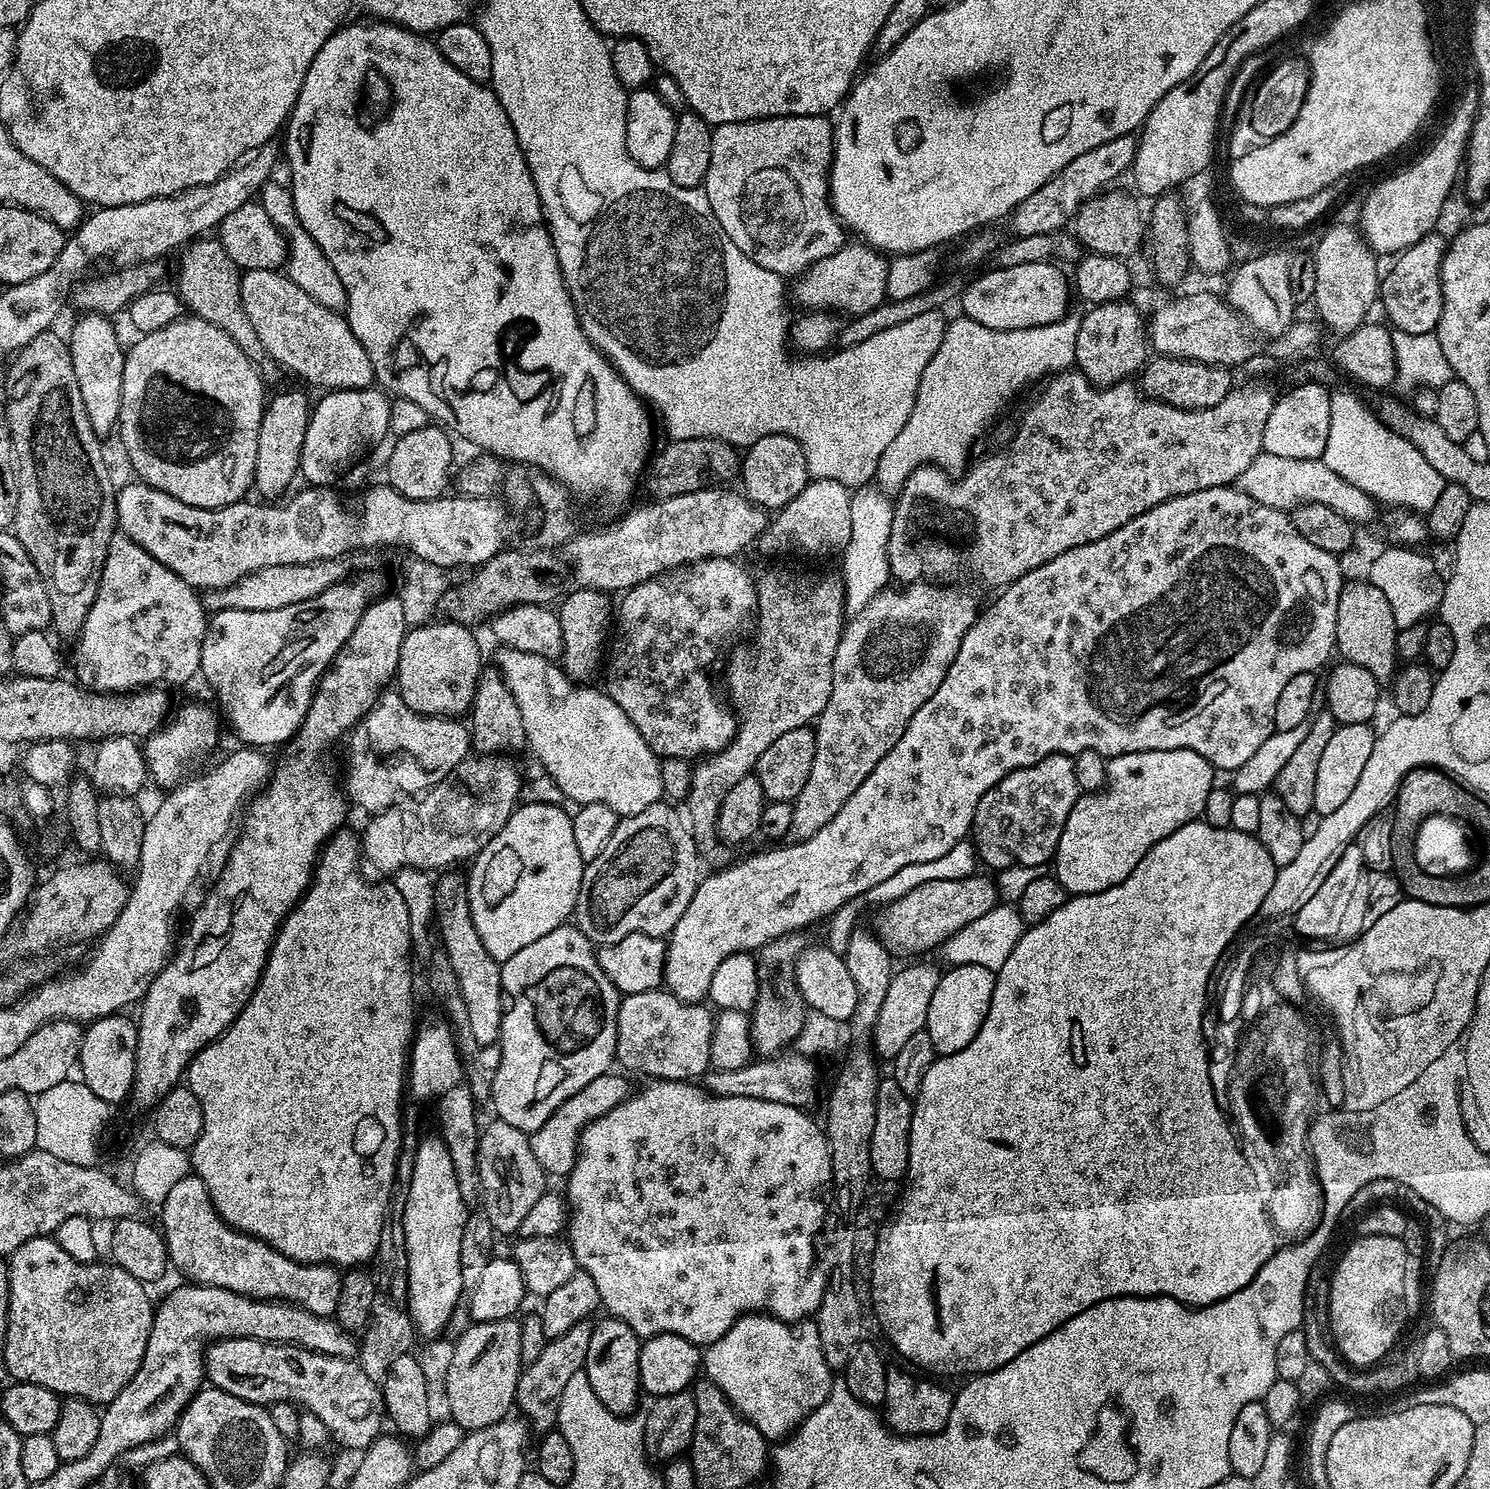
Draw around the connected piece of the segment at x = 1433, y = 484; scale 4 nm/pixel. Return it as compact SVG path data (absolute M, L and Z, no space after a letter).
M1332 392L1330 402L1330 438L1326 438L1326 450L1323 454L1323 462L1334 470L1346 482L1358 486L1367 496L1373 500L1384 504L1397 504L1397 509L1411 510L1417 514L1426 514L1430 506L1434 506L1434 501L1438 499L1438 494L1442 494L1445 481L1426 458L1406 438L1402 438L1394 430L1390 430L1380 421L1379 415L1375 411L1368 412L1368 408L1356 396L1351 396L1348 392Z

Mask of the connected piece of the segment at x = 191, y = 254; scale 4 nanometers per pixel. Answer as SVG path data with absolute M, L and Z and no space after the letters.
M197 238L187 245L179 256L180 277L177 278L174 288L183 307L191 315L200 316L206 322L218 326L218 330L226 330L226 334L230 334L230 338L238 342L242 354L246 354L246 358L253 360L265 381L272 382L272 379L282 372L281 365L268 355L262 346L262 338L258 338L258 333L254 330L254 325L250 323L250 318L246 318L246 310L242 306L242 294L240 293L242 272L231 261L219 239Z

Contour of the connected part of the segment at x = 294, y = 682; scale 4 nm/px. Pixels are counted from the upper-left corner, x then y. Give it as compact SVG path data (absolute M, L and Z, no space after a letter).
M315 596L306 602L298 602L294 606L282 606L278 610L230 610L227 608L215 613L215 616L209 619L208 629L204 632L200 672L208 679L209 686L216 691L216 696L220 699L221 706L224 707L223 719L227 723L228 720L232 723L232 728L236 731L236 736L240 742L257 750L268 750L271 744L287 745L288 741L295 736L308 713L308 707L312 701L311 695L316 691L320 677L328 671L332 661L328 657L328 604L320 604L319 598Z

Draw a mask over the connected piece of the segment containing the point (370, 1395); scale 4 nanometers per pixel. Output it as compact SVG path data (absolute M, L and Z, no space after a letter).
M234 1338L233 1340L217 1340L207 1345L204 1354L204 1371L206 1373L206 1380L211 1387L217 1388L218 1390L226 1390L226 1394L234 1394L234 1398L242 1398L246 1402L251 1404L263 1404L265 1406L271 1406L278 1402L292 1402L299 1406L303 1411L314 1414L326 1426L329 1437L333 1441L336 1440L340 1444L345 1444L348 1448L360 1448L359 1450L367 1450L376 1439L377 1436L381 1435L382 1428L380 1428L380 1420L382 1424L382 1417L385 1415L384 1410L384 1393L381 1385L376 1384L371 1375L363 1371L359 1363L352 1358L343 1358L341 1356L327 1356L321 1352L311 1352L305 1348L299 1348L296 1344L270 1344L266 1340L251 1340L250 1338Z

